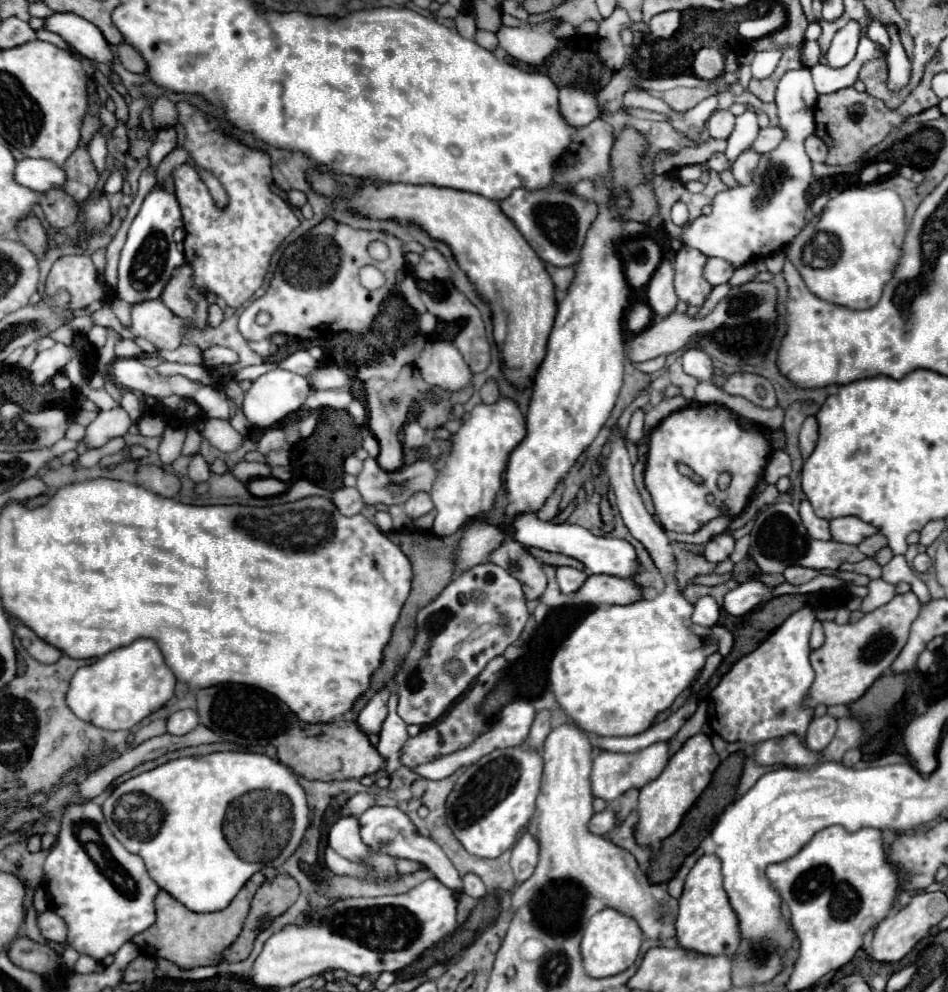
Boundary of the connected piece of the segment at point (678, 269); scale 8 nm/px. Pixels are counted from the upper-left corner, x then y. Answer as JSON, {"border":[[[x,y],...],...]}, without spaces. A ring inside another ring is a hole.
{"border":[[[681,248],[677,252],[677,258],[675,258],[675,292],[679,296],[681,302],[685,302],[687,306],[703,306],[703,302],[707,300],[707,296],[711,294],[713,286],[705,280],[703,276],[703,268],[705,268],[705,262],[707,262],[707,256],[701,254],[699,250],[693,250],[693,248]]]}

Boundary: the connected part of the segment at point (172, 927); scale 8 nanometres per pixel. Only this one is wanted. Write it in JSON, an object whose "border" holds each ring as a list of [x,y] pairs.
{"border":[[[261,872],[253,874],[253,878],[249,878],[249,882],[239,890],[237,898],[233,898],[233,902],[219,912],[209,912],[209,914],[197,914],[187,910],[181,902],[177,902],[171,894],[167,894],[165,890],[159,890],[157,898],[155,898],[155,910],[157,910],[157,920],[151,928],[147,928],[145,932],[137,934],[133,938],[133,944],[137,944],[137,948],[151,958],[163,958],[173,962],[179,968],[199,968],[199,966],[213,966],[213,964],[221,964],[221,954],[227,946],[231,946],[239,932],[241,926],[249,914],[249,904],[253,894],[257,892],[257,888],[265,882],[265,876]]]}

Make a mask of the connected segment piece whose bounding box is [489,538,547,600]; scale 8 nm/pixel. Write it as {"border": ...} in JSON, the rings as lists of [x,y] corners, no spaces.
{"border":[[[507,538],[489,558],[493,564],[505,568],[511,576],[521,580],[525,598],[537,600],[547,588],[547,576],[541,570],[541,564],[513,538]]]}

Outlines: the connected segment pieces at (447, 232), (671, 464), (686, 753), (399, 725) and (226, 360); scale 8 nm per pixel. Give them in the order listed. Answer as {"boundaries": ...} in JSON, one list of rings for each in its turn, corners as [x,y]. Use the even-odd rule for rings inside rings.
{"boundaries":[[[[365,180],[365,186],[359,190],[347,192],[347,208],[371,216],[371,218],[395,218],[399,222],[417,222],[425,232],[429,232],[431,238],[443,240],[451,246],[457,264],[461,270],[469,276],[469,280],[477,286],[479,294],[491,302],[493,308],[493,336],[499,346],[501,366],[505,376],[517,384],[527,386],[531,384],[531,378],[535,376],[535,370],[543,362],[545,346],[549,332],[553,328],[553,320],[557,314],[557,302],[555,302],[555,286],[551,282],[551,276],[547,274],[541,258],[533,252],[533,248],[525,242],[525,238],[519,234],[515,224],[499,210],[495,200],[483,198],[479,194],[461,192],[453,188],[437,188],[437,186],[413,186],[413,184],[379,184]]],[[[723,404],[687,406],[669,414],[651,430],[645,462],[645,486],[649,486],[661,526],[673,532],[697,532],[713,518],[739,516],[761,482],[771,454],[767,432],[759,426],[743,428],[739,416]],[[677,464],[687,464],[705,482],[691,482],[677,470]],[[723,472],[731,474],[727,490],[717,488],[717,478]],[[707,494],[713,494],[715,502],[709,504]]],[[[695,734],[689,738],[683,748],[671,756],[669,766],[661,772],[661,778],[649,782],[649,786],[641,788],[639,794],[639,826],[637,826],[637,842],[643,846],[655,848],[657,842],[671,836],[683,814],[691,808],[691,804],[699,798],[699,794],[707,788],[715,768],[719,766],[719,754],[713,750],[711,738],[707,734]]],[[[391,696],[389,700],[389,714],[381,726],[379,732],[379,744],[377,750],[387,760],[385,770],[391,774],[401,766],[401,748],[407,740],[407,724],[397,716],[397,698]]],[[[213,346],[213,348],[207,348],[203,352],[203,364],[207,368],[215,368],[219,364],[235,364],[239,360],[237,352],[229,350],[229,348],[223,348],[223,346]]]]}

